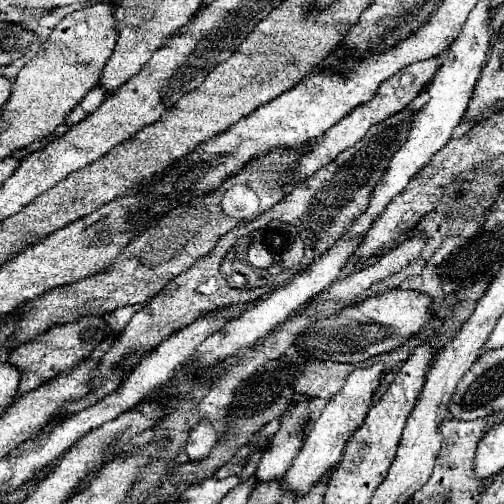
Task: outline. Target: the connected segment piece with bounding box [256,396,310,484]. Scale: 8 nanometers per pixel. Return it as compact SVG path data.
M300 398L282 418L280 430L272 436L270 446L266 448L264 456L260 458L258 470L256 470L256 482L268 484L274 480L280 480L284 472L290 468L294 456L300 452L300 444L304 440L304 432L300 424L304 424L310 418L310 410L306 408L306 398Z

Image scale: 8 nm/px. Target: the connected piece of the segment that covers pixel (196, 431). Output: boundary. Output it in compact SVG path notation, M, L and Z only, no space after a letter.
M208 420L198 422L190 430L190 436L188 436L188 442L186 442L188 460L202 460L204 456L210 454L210 450L214 448L216 442L218 442L218 438L216 438L216 432L210 426L210 422Z

